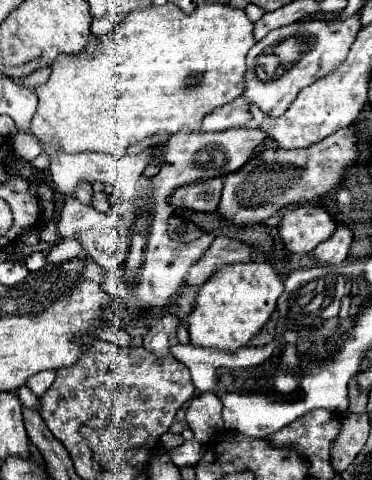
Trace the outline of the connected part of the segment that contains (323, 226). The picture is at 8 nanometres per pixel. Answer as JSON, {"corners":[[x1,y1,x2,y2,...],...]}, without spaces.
{"corners":[[295,207,283,215,283,241,293,253,311,253,319,243,327,241,337,223,323,207]]}

